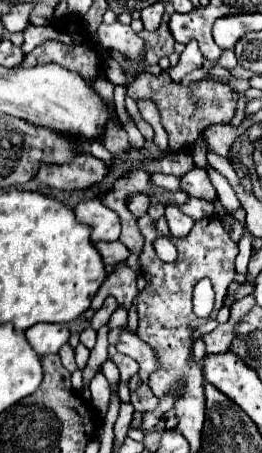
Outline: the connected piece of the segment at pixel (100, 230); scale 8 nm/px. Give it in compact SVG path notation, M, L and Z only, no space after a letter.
M99 199L79 201L77 207L75 207L75 215L77 215L77 221L93 227L91 239L95 243L97 241L117 241L119 239L119 233L121 233L119 215L113 209L105 207Z

